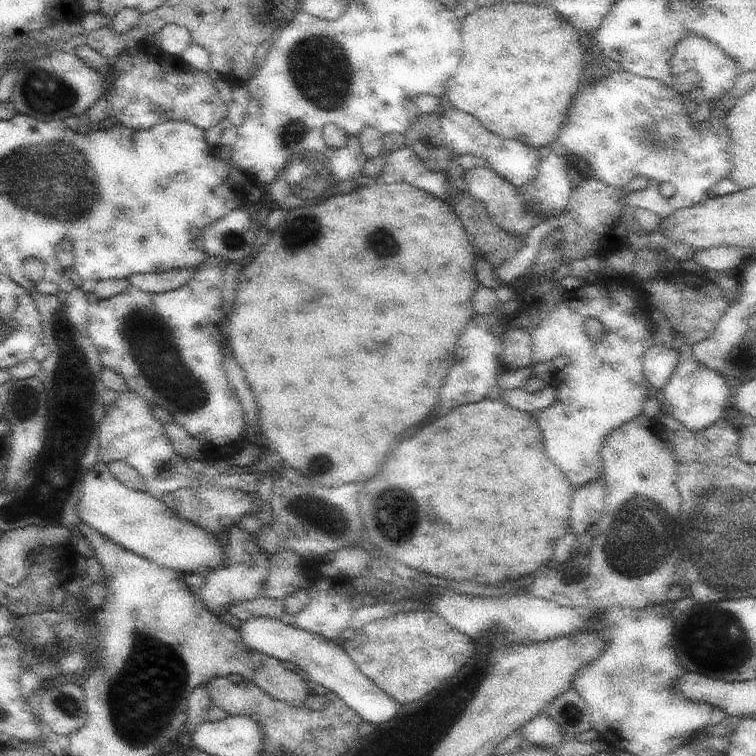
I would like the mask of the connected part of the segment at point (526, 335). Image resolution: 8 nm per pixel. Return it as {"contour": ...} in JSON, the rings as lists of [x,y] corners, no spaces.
{"contour":[[[512,329],[503,336],[499,361],[504,362],[506,368],[519,369],[530,366],[533,359],[533,340],[531,334],[524,329]]]}

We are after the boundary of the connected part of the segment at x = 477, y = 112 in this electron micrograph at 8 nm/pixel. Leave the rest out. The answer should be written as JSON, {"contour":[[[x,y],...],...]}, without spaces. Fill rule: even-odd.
{"contour":[[[498,1],[489,7],[471,8],[470,12],[464,19],[464,32],[462,32],[462,40],[464,40],[464,54],[462,54],[462,62],[458,65],[457,71],[453,77],[448,80],[447,91],[445,95],[449,98],[452,105],[465,113],[472,114],[489,131],[496,133],[505,139],[516,139],[524,144],[539,149],[543,146],[551,146],[554,140],[559,137],[559,132],[567,122],[570,106],[573,105],[580,80],[584,76],[584,47],[580,44],[579,33],[577,28],[574,28],[560,13],[553,7],[543,7],[540,5],[531,5],[528,3],[509,3],[506,1]]]}

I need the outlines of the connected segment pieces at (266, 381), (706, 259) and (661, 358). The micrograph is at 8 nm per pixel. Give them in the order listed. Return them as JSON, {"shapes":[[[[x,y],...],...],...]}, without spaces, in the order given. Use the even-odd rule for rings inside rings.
{"shapes":[[[[378,182],[375,185],[357,186],[352,192],[335,194],[320,204],[300,206],[288,210],[286,218],[284,217],[284,222],[282,222],[274,232],[269,231],[269,239],[267,242],[255,250],[239,272],[240,292],[237,292],[236,300],[232,303],[234,304],[234,314],[229,316],[225,324],[226,330],[228,330],[228,326],[230,326],[230,338],[228,338],[230,348],[234,346],[234,356],[236,356],[236,360],[240,362],[240,366],[244,368],[246,378],[248,378],[248,382],[250,382],[250,386],[252,386],[252,390],[254,390],[258,402],[260,402],[260,418],[262,418],[261,429],[264,432],[262,436],[266,442],[267,451],[278,452],[284,459],[285,466],[292,466],[292,468],[296,468],[298,472],[302,472],[302,474],[308,478],[310,484],[322,485],[323,487],[339,487],[348,483],[362,485],[364,482],[370,481],[371,478],[374,478],[380,472],[382,464],[386,462],[386,458],[388,458],[388,454],[394,450],[394,446],[398,446],[396,442],[400,442],[402,434],[404,434],[408,428],[412,428],[412,426],[424,422],[424,420],[430,416],[430,412],[438,406],[438,402],[440,402],[440,388],[442,388],[442,384],[444,384],[447,374],[454,364],[455,350],[460,337],[466,326],[468,326],[468,323],[474,318],[474,315],[477,314],[473,309],[472,297],[480,283],[477,279],[475,269],[476,255],[474,254],[474,245],[472,244],[470,235],[466,232],[461,223],[461,219],[456,213],[456,210],[447,202],[436,198],[433,194],[425,190],[417,189],[415,186],[405,182],[390,184]]],[[[719,246],[709,249],[701,249],[692,258],[698,264],[701,264],[706,270],[722,271],[722,272],[736,272],[743,268],[744,252],[742,247],[732,246]]],[[[661,341],[648,347],[643,356],[643,371],[649,386],[663,391],[678,365],[680,357],[680,352],[667,348]]]]}

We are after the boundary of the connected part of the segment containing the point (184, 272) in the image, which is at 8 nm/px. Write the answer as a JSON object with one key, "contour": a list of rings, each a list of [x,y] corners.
{"contour":[[[199,267],[191,269],[172,269],[159,273],[142,273],[130,275],[127,279],[131,286],[149,293],[163,293],[179,289],[188,284],[199,271]]]}

